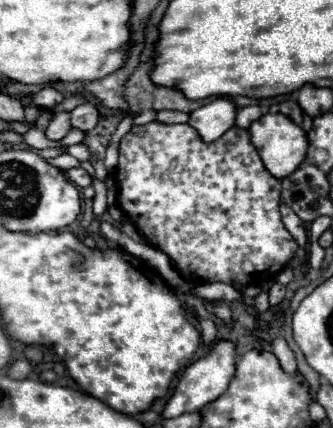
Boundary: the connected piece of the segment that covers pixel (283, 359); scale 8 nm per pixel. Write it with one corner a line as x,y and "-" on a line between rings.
278,336
278,338
272,342
272,352
274,352
276,358
280,360
284,372
292,374
292,372
296,370
296,356
294,356
294,352
290,350
288,342
286,342
282,336

